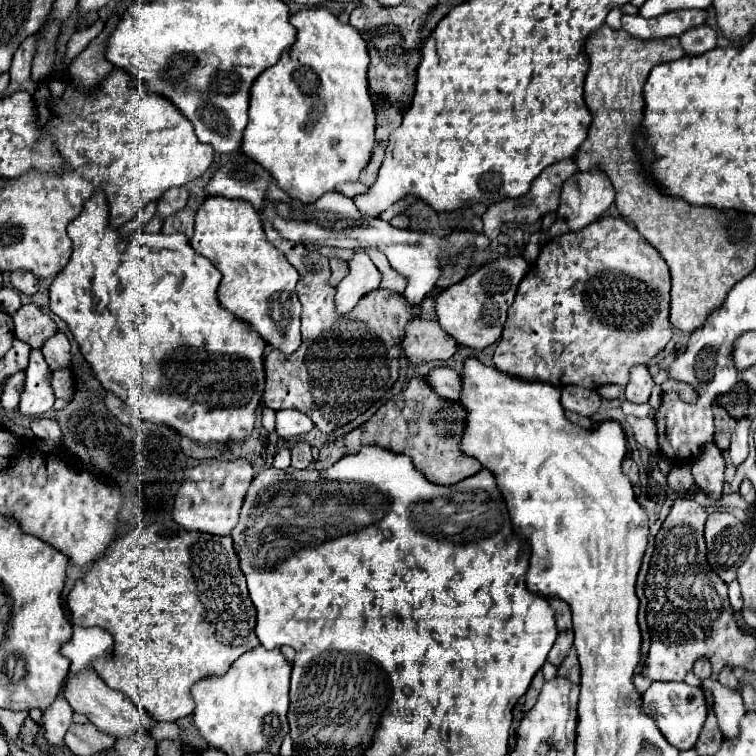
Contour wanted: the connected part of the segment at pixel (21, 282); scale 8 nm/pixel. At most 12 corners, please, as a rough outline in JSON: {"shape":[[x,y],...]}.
{"shape":[[14,270],[10,282],[18,292],[36,294],[38,280],[28,270]]}

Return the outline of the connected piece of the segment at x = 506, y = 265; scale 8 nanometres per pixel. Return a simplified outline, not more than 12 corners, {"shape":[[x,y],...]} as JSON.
{"shape":[[522,256],[488,260],[436,294],[440,326],[484,350],[506,322]]}

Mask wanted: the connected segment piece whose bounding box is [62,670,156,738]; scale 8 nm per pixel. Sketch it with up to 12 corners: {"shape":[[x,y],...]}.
{"shape":[[94,670],[62,696],[100,732],[132,738],[156,720]]}

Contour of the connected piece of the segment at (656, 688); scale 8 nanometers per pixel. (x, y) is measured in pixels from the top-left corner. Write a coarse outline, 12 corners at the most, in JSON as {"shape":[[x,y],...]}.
{"shape":[[652,682],[644,710],[678,750],[694,748],[706,720],[704,690]]}

